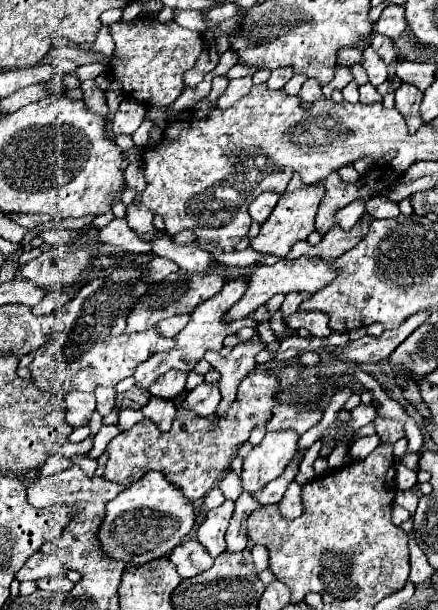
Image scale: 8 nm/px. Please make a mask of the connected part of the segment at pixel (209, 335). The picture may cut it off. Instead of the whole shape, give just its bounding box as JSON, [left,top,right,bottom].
[133,273,257,389]

